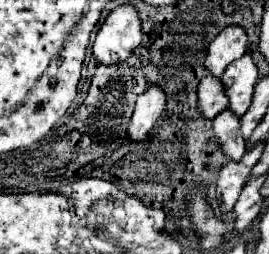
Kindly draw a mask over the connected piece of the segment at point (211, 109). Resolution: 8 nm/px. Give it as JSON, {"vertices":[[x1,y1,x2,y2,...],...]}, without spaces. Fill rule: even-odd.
{"vertices":[[205,76,199,82,199,108,205,118,215,118,221,110,229,106,229,96,225,96,225,88,221,88,221,78]]}

